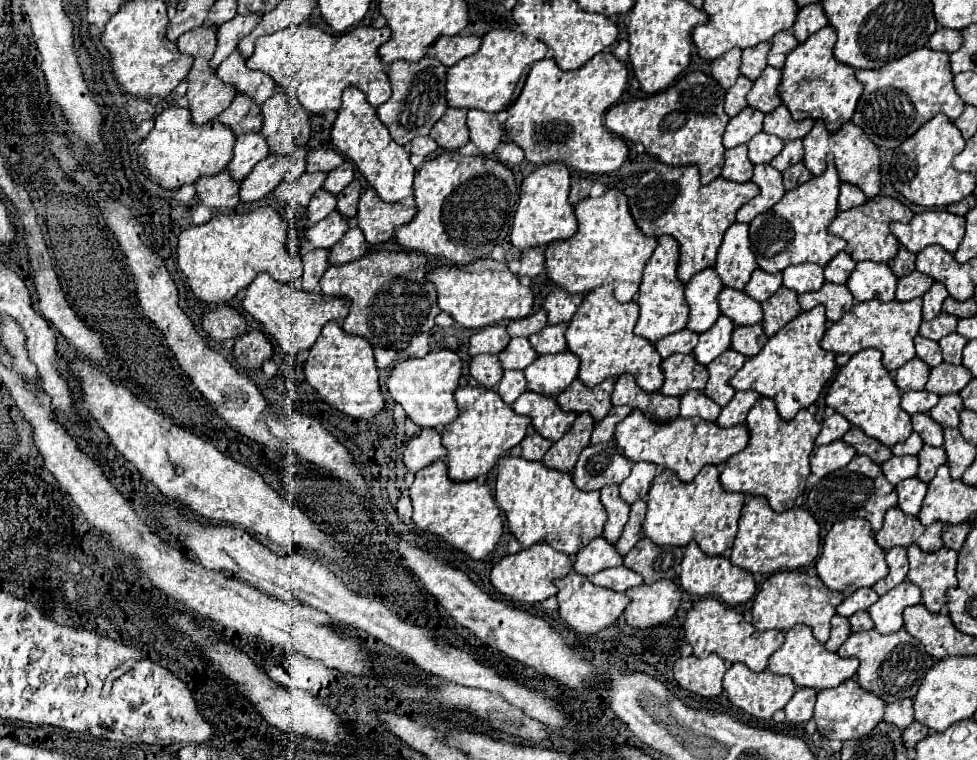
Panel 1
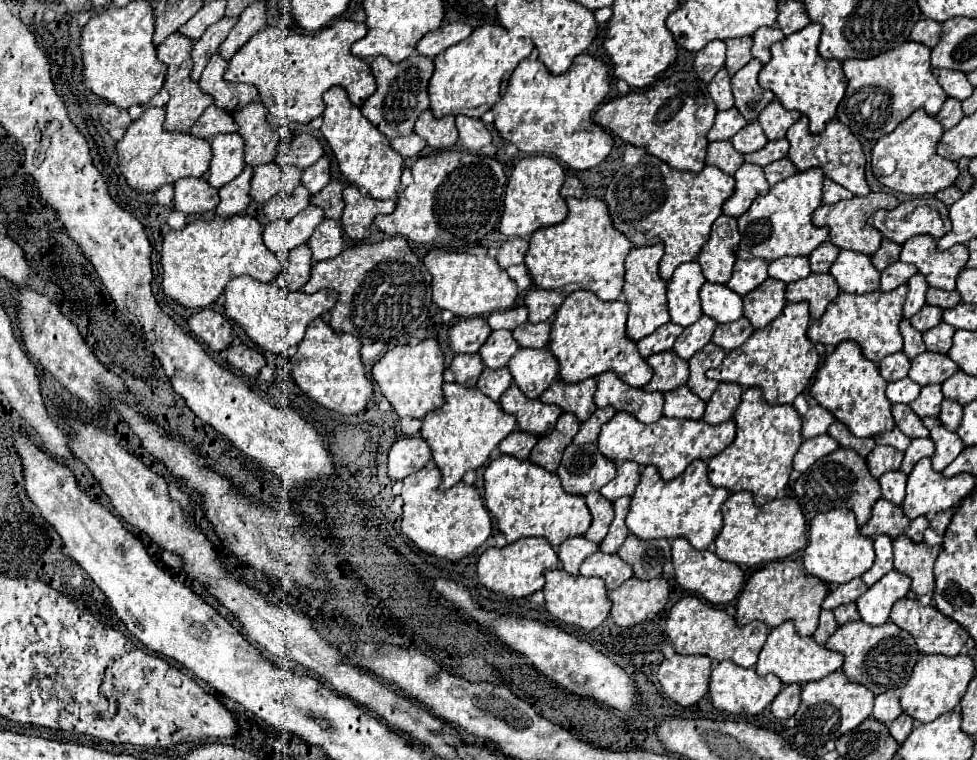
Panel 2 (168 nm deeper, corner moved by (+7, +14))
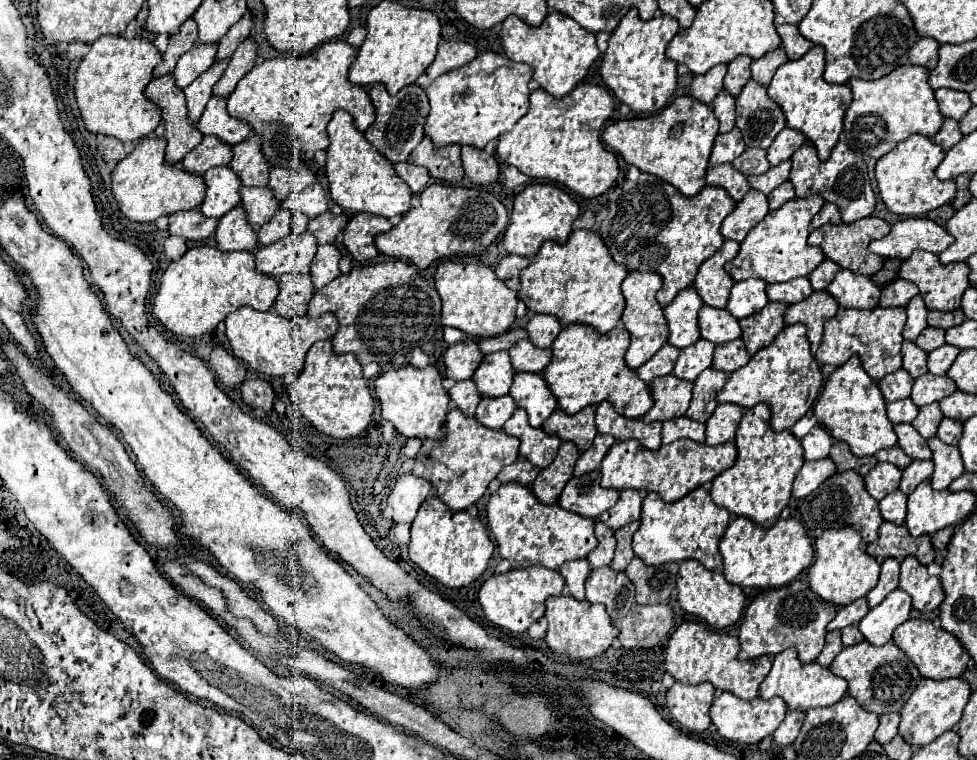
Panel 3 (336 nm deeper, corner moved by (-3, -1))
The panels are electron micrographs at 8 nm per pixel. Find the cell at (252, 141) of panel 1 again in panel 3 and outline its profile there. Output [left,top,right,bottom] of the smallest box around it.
[200,166,240,218]

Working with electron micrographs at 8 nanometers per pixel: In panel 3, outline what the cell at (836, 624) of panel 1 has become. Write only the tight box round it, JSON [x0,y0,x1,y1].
[816,630,844,666]

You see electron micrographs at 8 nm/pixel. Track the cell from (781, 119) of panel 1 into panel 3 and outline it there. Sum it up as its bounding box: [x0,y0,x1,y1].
[768,126,806,166]

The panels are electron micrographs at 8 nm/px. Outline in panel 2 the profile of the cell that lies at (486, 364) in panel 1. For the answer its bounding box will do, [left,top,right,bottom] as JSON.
[452,353,482,387]

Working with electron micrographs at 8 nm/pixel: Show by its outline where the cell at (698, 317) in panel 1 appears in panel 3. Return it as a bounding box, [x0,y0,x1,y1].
[664,286,704,348]

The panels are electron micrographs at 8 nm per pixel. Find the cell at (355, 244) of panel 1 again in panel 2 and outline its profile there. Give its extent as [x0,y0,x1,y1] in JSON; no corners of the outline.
[308,219,344,261]

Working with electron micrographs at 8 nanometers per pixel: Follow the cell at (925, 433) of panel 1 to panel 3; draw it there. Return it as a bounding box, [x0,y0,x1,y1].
[894,424,932,456]

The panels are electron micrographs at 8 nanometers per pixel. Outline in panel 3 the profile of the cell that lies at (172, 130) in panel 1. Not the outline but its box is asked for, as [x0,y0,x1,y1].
[112,136,204,222]

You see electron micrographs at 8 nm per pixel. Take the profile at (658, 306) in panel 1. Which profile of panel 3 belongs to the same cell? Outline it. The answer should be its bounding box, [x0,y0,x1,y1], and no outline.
[622,272,668,368]

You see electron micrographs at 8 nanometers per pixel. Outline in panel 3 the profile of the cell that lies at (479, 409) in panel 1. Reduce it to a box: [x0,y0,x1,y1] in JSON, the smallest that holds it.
[414,408,520,510]

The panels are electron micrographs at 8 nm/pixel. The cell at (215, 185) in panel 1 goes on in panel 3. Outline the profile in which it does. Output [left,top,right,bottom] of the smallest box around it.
[168,210,218,242]

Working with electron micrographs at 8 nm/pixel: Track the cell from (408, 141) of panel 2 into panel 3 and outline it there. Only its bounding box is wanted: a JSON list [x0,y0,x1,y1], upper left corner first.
[396,162,430,194]

